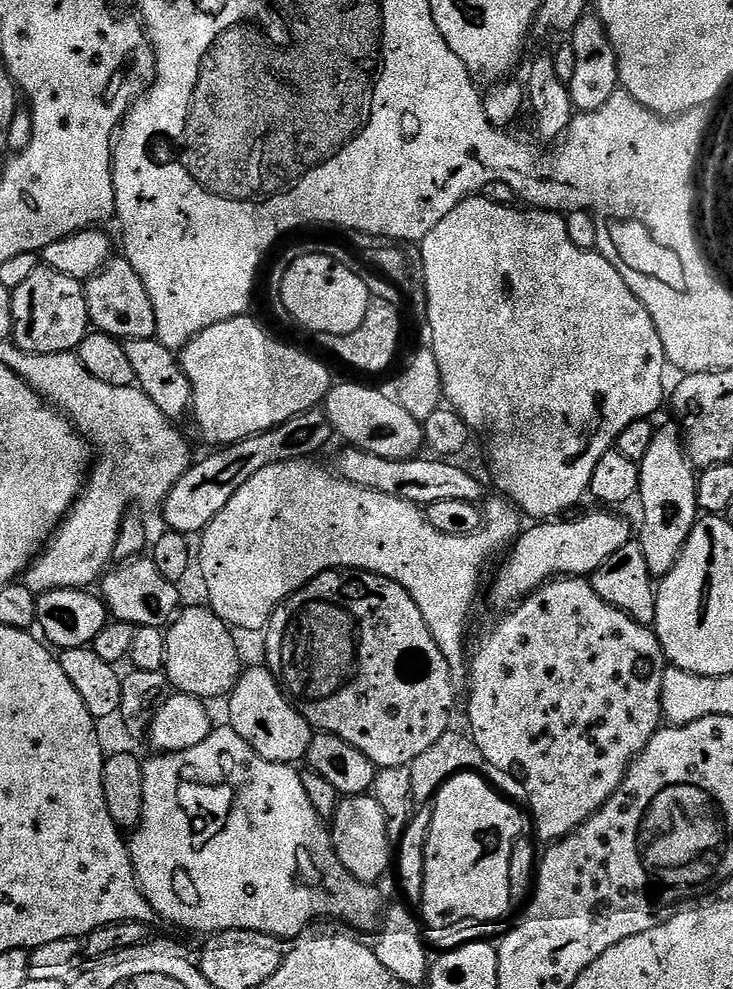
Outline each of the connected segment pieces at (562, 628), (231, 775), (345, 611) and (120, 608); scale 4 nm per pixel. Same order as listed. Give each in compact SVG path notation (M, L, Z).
M556 578L556 579L553 579L553 580L552 580L552 581L551 581L551 582L549 582L549 583L547 583L547 584L545 584L545 585L544 585L544 587L542 587L542 588L538 588L538 589L536 589L536 591L535 591L535 592L533 592L533 593L532 593L532 595L531 595L531 596L526 596L526 597L524 597L524 599L523 599L523 600L521 600L521 601L519 601L519 603L517 603L517 604L516 604L516 605L515 605L515 607L513 607L513 608L512 608L512 609L511 609L511 611L509 611L509 612L512 612L512 613L510 613L510 614L509 614L509 616L504 616L504 617L502 617L502 618L501 618L501 620L500 620L500 621L498 621L498 622L497 622L497 624L496 624L496 625L494 625L494 626L493 626L493 628L492 628L492 629L490 629L490 630L489 630L489 632L488 632L488 633L486 633L486 634L485 634L485 636L484 636L484 637L482 637L482 638L481 638L481 640L480 640L480 641L478 641L478 642L477 642L477 644L476 644L476 653L474 653L474 654L473 654L473 653L471 653L471 656L470 656L470 681L471 681L471 680L472 680L472 693L470 693L470 694L469 694L469 696L468 696L468 720L469 720L469 722L470 722L470 723L472 723L472 728L473 728L473 731L472 731L472 730L471 730L471 732L470 732L470 737L471 737L471 740L472 740L472 741L473 741L473 742L474 742L474 743L475 743L475 744L476 744L476 746L477 746L477 748L478 748L478 750L480 750L480 751L481 751L481 752L482 752L482 754L483 754L483 755L484 755L484 760L485 760L485 762L486 762L486 764L487 764L487 765L488 765L488 766L491 766L491 767L492 767L492 768L493 768L493 766L494 766L494 767L496 767L496 768L497 768L497 770L498 770L498 771L500 771L500 772L516 772L516 771L518 771L518 770L519 770L519 768L520 768L520 772L521 772L521 774L522 774L522 775L524 775L524 792L525 792L525 794L526 794L526 795L528 795L528 808L529 808L529 809L528 809L528 808L527 808L527 811L528 811L528 812L529 812L529 813L530 813L530 816L531 816L531 812L530 812L530 811L532 811L532 816L533 816L533 818L534 818L534 819L536 819L536 832L537 832L537 834L538 834L538 835L540 835L540 836L541 836L541 838L542 838L542 839L544 839L544 840L548 840L548 841L547 841L547 842L555 842L555 841L557 841L557 840L559 840L559 839L560 839L560 837L562 837L562 836L567 836L567 835L568 835L568 833L570 833L570 832L573 832L573 830L575 830L575 829L576 829L576 828L578 828L578 827L580 827L580 825L581 825L581 824L583 824L583 823L584 823L584 821L585 821L585 820L588 820L588 819L590 819L590 818L591 818L591 816L592 816L592 815L593 815L593 814L595 814L595 813L596 813L596 812L597 812L597 811L598 811L598 810L599 810L599 809L600 809L600 807L602 807L602 805L604 805L604 803L606 803L606 802L607 802L607 801L608 801L608 800L609 800L609 798L610 798L610 797L612 797L612 795L613 795L613 794L614 794L614 793L616 793L616 787L618 787L618 785L619 785L619 784L621 784L621 782L622 782L622 781L623 781L623 780L624 780L624 776L625 776L625 774L627 774L627 772L628 772L628 765L629 765L629 764L631 764L631 763L632 763L632 761L633 761L633 760L635 760L635 759L636 759L636 757L637 757L637 756L639 756L639 755L640 755L640 751L642 751L642 749L644 749L644 747L645 747L645 746L647 746L647 745L648 745L648 743L649 743L649 742L650 742L650 738L651 738L651 737L652 737L652 735L654 735L654 733L656 733L656 731L658 731L658 729L659 729L659 728L660 728L660 727L661 727L661 724L662 724L662 713L661 713L661 710L660 710L660 695L661 695L661 694L662 694L662 678L663 678L663 677L664 677L664 669L665 669L665 667L666 667L666 657L665 657L665 655L664 655L664 651L663 651L663 650L662 650L662 646L661 646L661 645L660 645L660 639L658 639L658 637L656 637L656 633L655 633L655 631L653 631L653 629L652 629L652 628L651 628L651 627L649 627L649 625L647 625L647 624L639 624L639 622L638 622L638 621L637 621L637 620L633 620L633 619L632 619L632 617L631 617L631 616L627 616L627 614L625 614L625 612L623 612L623 611L622 611L622 610L618 610L618 609L617 609L617 608L615 608L615 607L614 607L614 606L610 606L610 605L609 605L609 604L607 604L607 602L605 602L605 601L604 601L604 599L602 599L602 597L601 597L601 596L599 596L599 594L598 594L598 593L596 593L596 592L595 592L595 591L594 591L594 590L593 590L593 589L592 589L592 585L591 585L591 583L589 583L589 581L588 581L588 580L587 580L587 579L584 579L584 578Z
M231 726L216 728L208 735L206 742L198 742L198 746L185 752L165 752L153 757L153 760L143 761L142 802L144 805L142 819L138 825L140 833L130 840L130 844L134 849L136 880L161 921L169 920L180 928L189 928L192 932L204 932L203 934L215 934L237 928L265 932L281 938L295 938L313 922L323 921L320 920L323 916L333 916L336 919L333 921L343 922L349 929L359 930L361 933L369 932L369 934L377 931L382 919L379 887L362 883L358 878L354 878L354 874L350 874L350 870L346 870L346 866L342 866L332 845L331 831L314 810L314 806L310 806L310 798L306 798L306 786L302 786L300 772L293 765L270 762L262 758Z
M333 570L315 576L309 584L305 584L299 592L289 596L287 601L277 608L268 623L266 637L268 636L268 660L267 667L272 669L276 681L285 696L295 704L296 709L307 718L313 729L320 732L329 732L332 736L342 738L350 742L377 769L408 768L420 754L423 754L434 746L446 732L449 731L448 723L452 720L452 683L454 677L450 666L446 666L446 658L442 658L442 650L438 650L438 642L430 634L426 626L426 618L422 618L422 610L410 598L410 594L398 582L394 582L385 576L379 576L373 572L357 572L355 570Z
M151 558L132 560L121 568L115 568L113 567L102 580L102 585L104 584L102 599L108 605L109 613L117 620L135 624L141 628L163 629L171 625L182 608L180 592L176 589L179 587L173 581L162 578L153 560Z

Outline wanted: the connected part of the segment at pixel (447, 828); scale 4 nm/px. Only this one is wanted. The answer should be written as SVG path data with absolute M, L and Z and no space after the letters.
M475 771L457 772L437 789L431 801L431 820L423 842L424 889L418 905L418 916L425 929L452 928L467 920L472 924L488 924L502 919L512 908L512 851L524 828L525 813L520 813L506 797L499 796L482 777Z

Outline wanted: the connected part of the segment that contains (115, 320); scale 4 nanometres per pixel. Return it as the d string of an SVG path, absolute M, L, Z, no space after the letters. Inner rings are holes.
M123 258L109 259L108 263L84 284L88 319L97 332L104 332L123 342L126 340L151 340L156 335L156 315L150 306L150 294L142 286L142 278Z

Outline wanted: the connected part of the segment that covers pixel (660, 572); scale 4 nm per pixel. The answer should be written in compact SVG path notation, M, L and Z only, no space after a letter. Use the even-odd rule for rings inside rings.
M660 428L646 450L646 458L639 460L640 490L638 501L644 507L644 521L638 524L638 542L646 554L646 566L653 578L663 578L676 565L685 542L698 519L696 502L697 469L688 458L679 431Z

